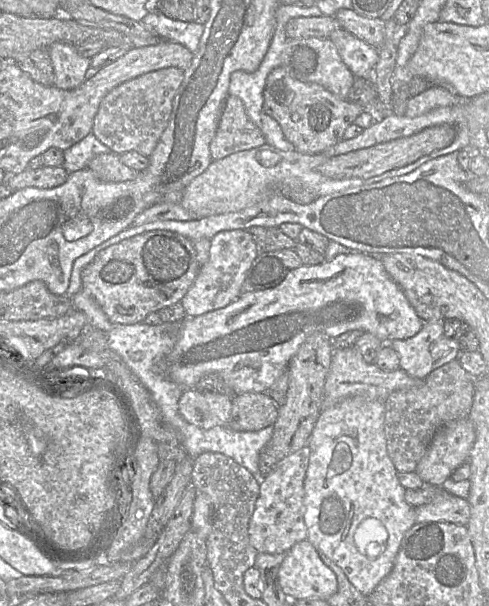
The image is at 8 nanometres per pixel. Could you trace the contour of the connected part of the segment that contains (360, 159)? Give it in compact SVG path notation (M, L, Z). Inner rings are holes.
M448 124L426 128L409 137L398 138L392 141L379 143L367 148L351 151L330 157L319 166L318 171L327 178L342 180L348 178L367 179L378 176L392 169L409 165L421 157L449 146L456 137L456 130Z

